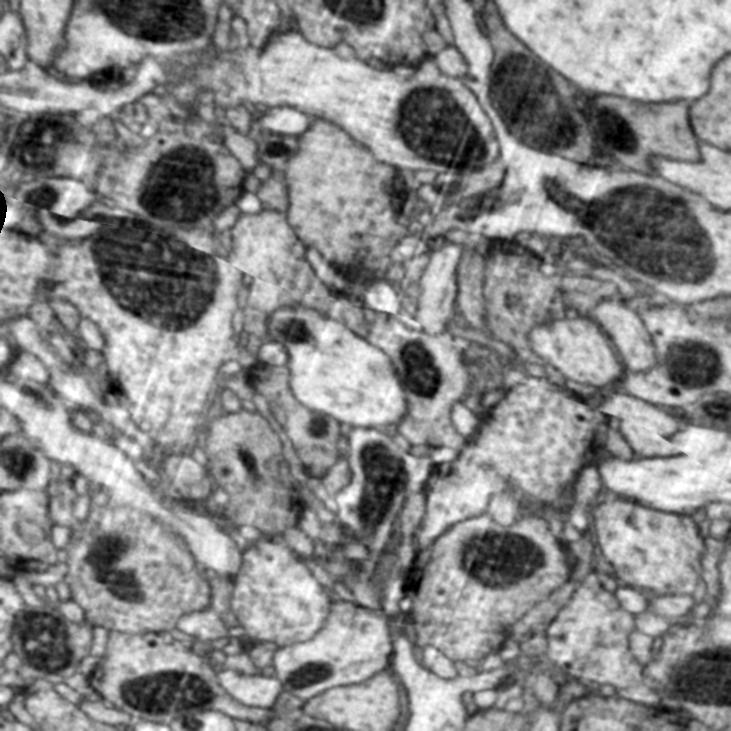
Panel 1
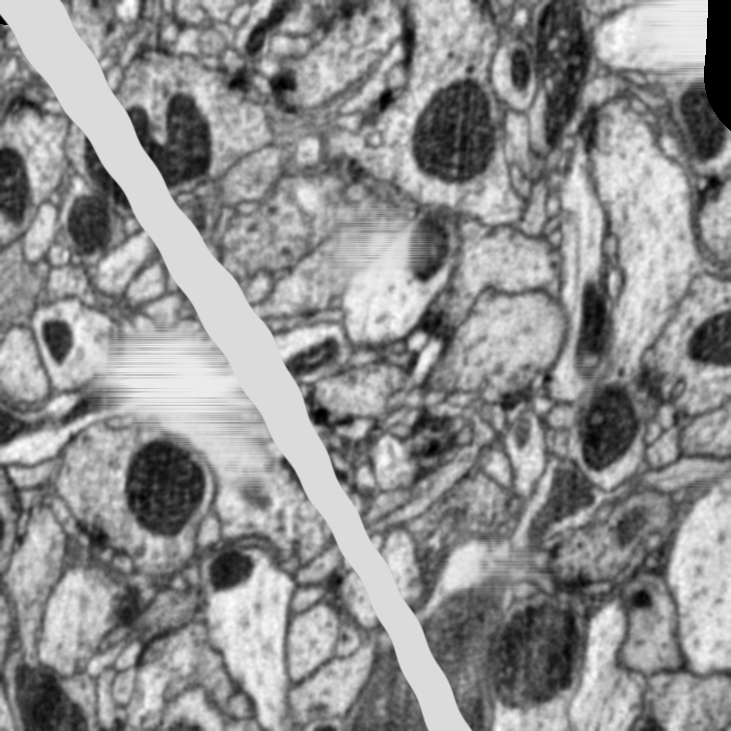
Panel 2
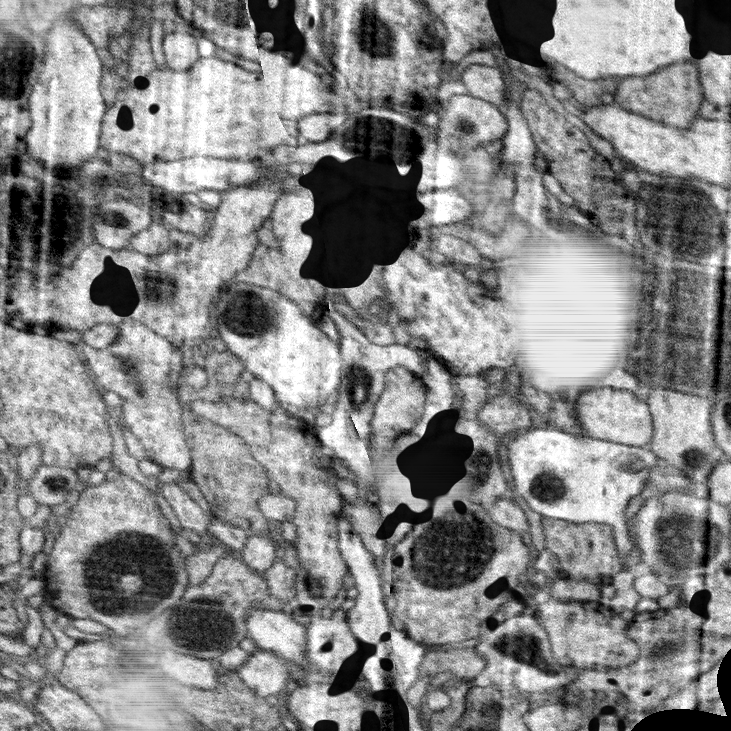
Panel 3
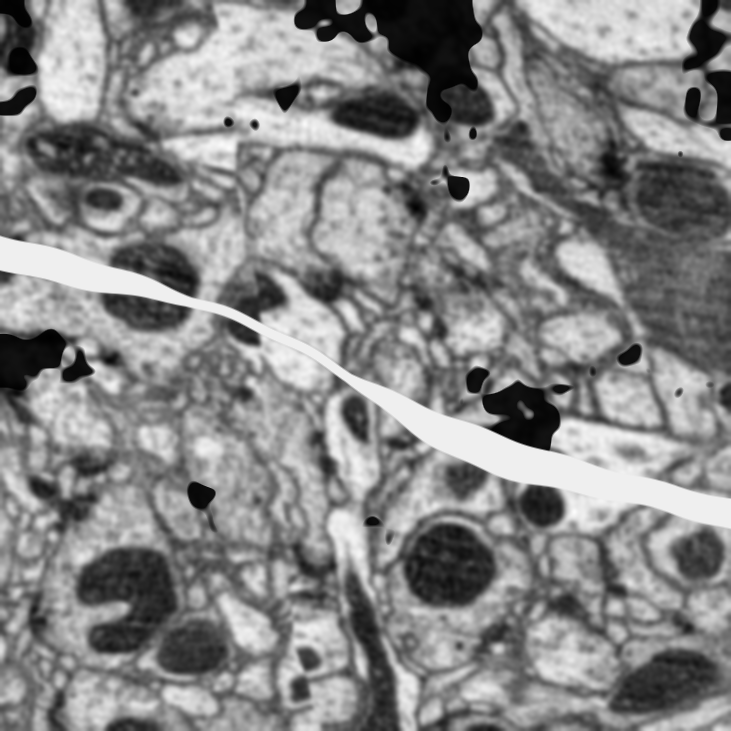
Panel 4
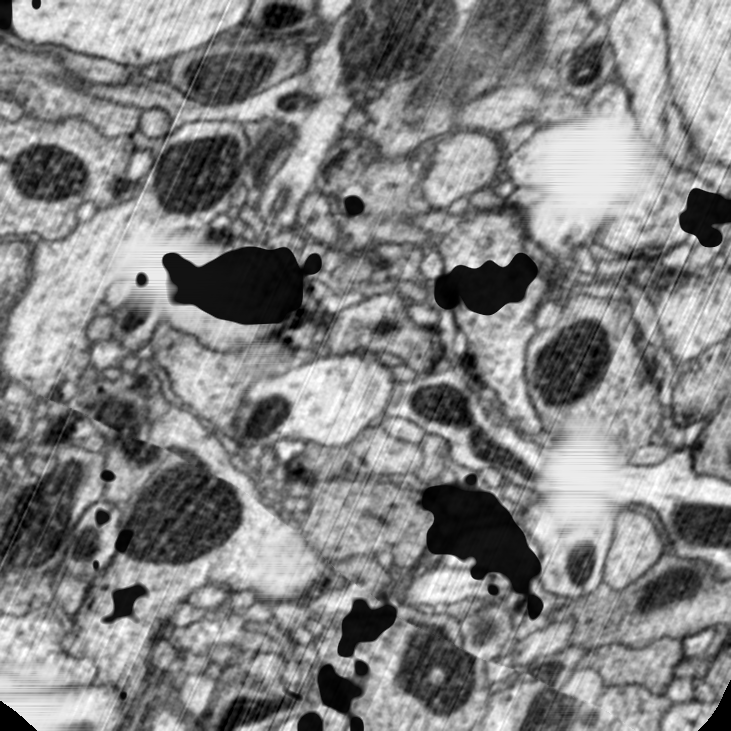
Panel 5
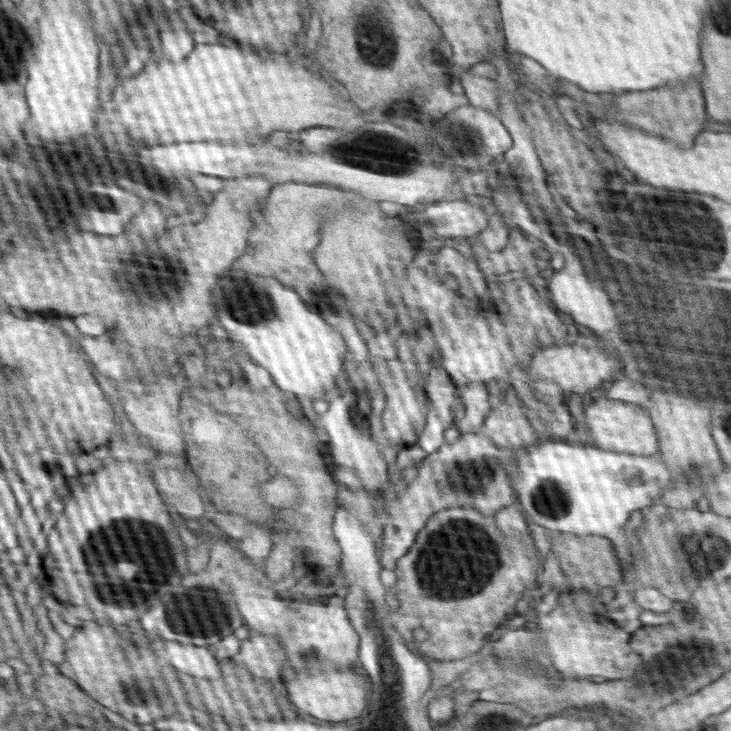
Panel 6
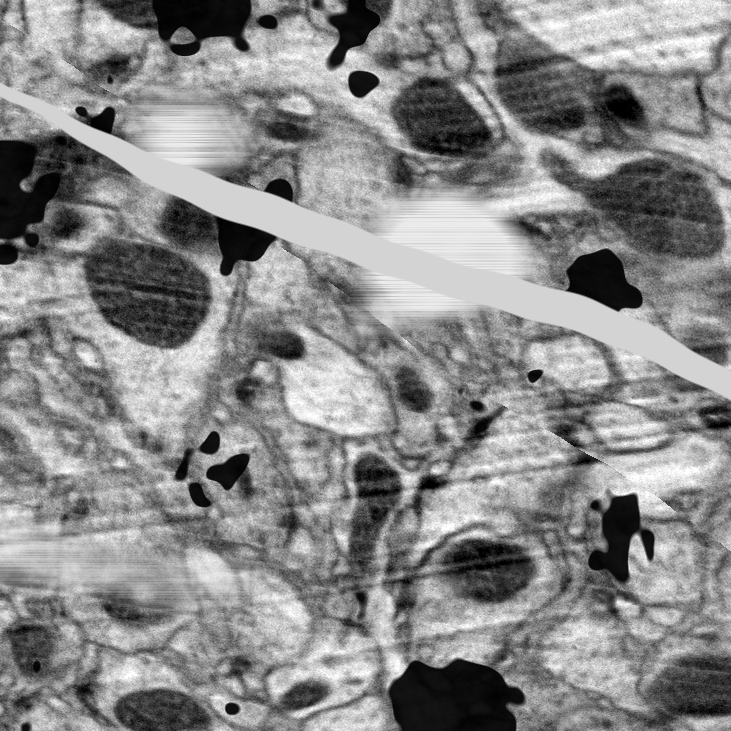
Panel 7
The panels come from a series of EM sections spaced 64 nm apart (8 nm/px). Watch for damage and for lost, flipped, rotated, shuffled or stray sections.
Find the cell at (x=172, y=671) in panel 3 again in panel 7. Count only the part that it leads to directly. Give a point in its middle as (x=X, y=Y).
(x=244, y=712)

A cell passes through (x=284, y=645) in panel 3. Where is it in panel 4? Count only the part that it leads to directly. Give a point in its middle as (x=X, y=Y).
(x=253, y=629)

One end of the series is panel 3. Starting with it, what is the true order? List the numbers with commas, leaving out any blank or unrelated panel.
3, 6, 4, 2, 5, 7, 1

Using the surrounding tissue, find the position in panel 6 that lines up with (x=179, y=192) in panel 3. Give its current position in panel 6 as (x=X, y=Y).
(x=176, y=179)

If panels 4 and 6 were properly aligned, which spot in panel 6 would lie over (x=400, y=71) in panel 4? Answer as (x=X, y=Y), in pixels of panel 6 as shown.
(x=392, y=114)

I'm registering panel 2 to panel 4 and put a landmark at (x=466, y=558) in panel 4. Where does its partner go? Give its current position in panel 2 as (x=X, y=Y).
(x=172, y=500)

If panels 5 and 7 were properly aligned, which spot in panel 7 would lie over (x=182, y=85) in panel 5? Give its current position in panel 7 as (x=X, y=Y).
(x=506, y=63)

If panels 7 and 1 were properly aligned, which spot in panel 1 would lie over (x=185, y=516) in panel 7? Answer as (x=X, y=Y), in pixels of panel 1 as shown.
(x=192, y=500)

